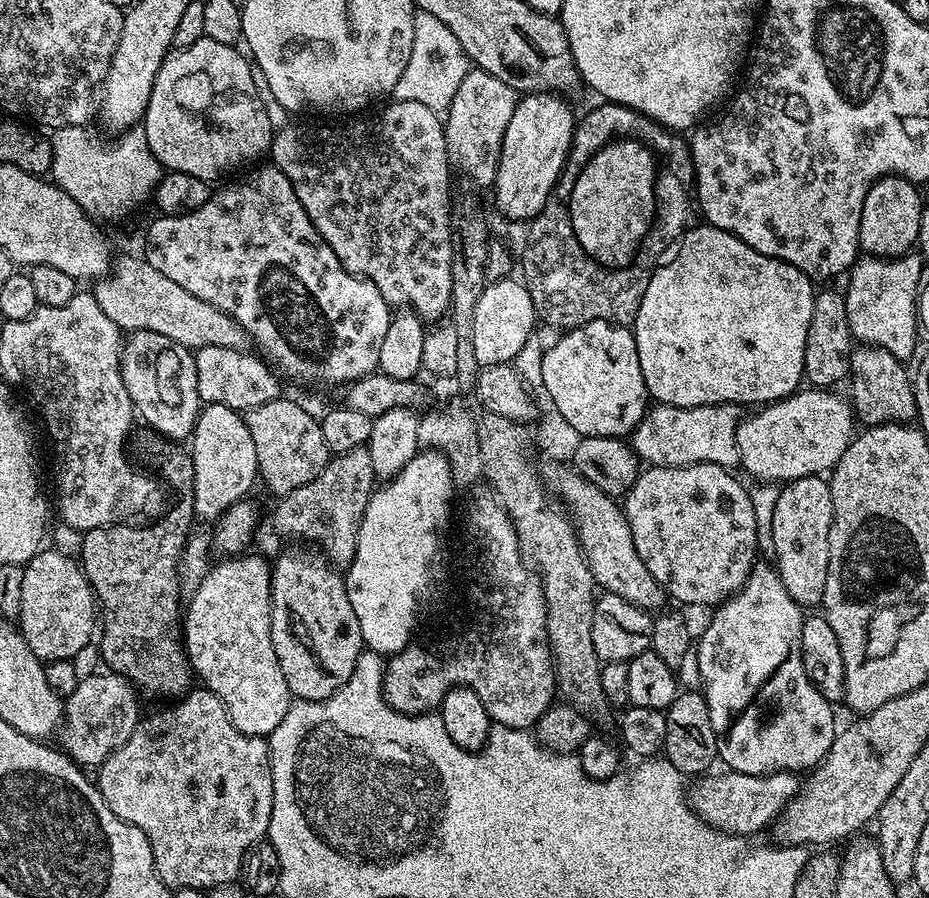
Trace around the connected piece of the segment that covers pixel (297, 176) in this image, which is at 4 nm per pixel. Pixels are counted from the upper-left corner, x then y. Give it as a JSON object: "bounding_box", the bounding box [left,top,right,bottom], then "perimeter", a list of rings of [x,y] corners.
{"bounding_box":[271,100,454,322],"perimeter":[[[401,100],[388,102],[373,116],[364,115],[345,119],[345,124],[289,123],[272,137],[271,163],[286,174],[302,210],[351,276],[378,286],[378,294],[393,309],[411,310],[425,322],[445,319],[452,307],[454,195],[444,120],[420,102]]]}

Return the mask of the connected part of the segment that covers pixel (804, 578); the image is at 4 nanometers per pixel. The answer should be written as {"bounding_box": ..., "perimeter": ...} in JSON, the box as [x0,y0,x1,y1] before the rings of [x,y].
{"bounding_box":[772,475,834,610],"perimeter":[[[818,475],[789,480],[781,488],[784,489],[772,504],[772,548],[776,551],[774,567],[782,578],[782,586],[786,586],[786,594],[790,594],[801,608],[812,610],[824,599],[826,574],[830,570],[830,526],[834,514],[832,485],[823,475]]]}

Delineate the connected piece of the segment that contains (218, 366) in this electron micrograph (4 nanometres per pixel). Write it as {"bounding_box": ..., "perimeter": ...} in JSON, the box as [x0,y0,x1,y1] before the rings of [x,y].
{"bounding_box":[194,346,281,414],"perimeter":[[[202,346],[195,349],[194,355],[198,370],[198,394],[204,404],[230,406],[235,412],[243,414],[281,395],[281,381],[277,373],[251,351],[226,350],[226,346]]]}

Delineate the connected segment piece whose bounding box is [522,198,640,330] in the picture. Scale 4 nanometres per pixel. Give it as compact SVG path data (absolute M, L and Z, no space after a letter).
M550 198L537 216L527 225L532 241L524 248L524 276L522 283L528 289L536 307L537 317L553 330L576 328L595 320L605 320L611 324L632 326L636 323L636 276L632 276L632 288L628 280L616 280L600 272L602 265L582 250L570 222L570 214L565 201Z

